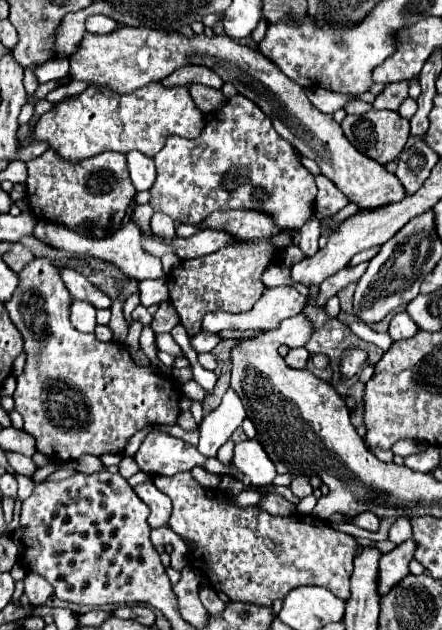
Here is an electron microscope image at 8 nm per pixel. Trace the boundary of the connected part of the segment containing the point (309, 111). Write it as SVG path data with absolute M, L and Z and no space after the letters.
M117 27L111 33L97 35L85 31L77 51L69 57L69 75L63 79L55 79L43 83L35 91L35 99L45 99L45 95L69 81L83 81L95 87L109 87L119 95L129 95L151 81L163 81L175 69L195 63L205 65L225 81L235 85L235 89L255 101L261 111L271 117L275 131L287 139L303 157L317 161L323 175L329 177L337 189L341 189L353 203L359 203L361 209L375 209L387 203L401 201L405 197L403 183L395 179L381 163L371 157L361 155L343 135L341 125L333 119L333 115L319 111L305 95L305 91L287 79L279 67L271 63L271 59L263 59L257 49L245 47L231 37L207 37L195 35L185 37L179 33L165 33L149 27Z

